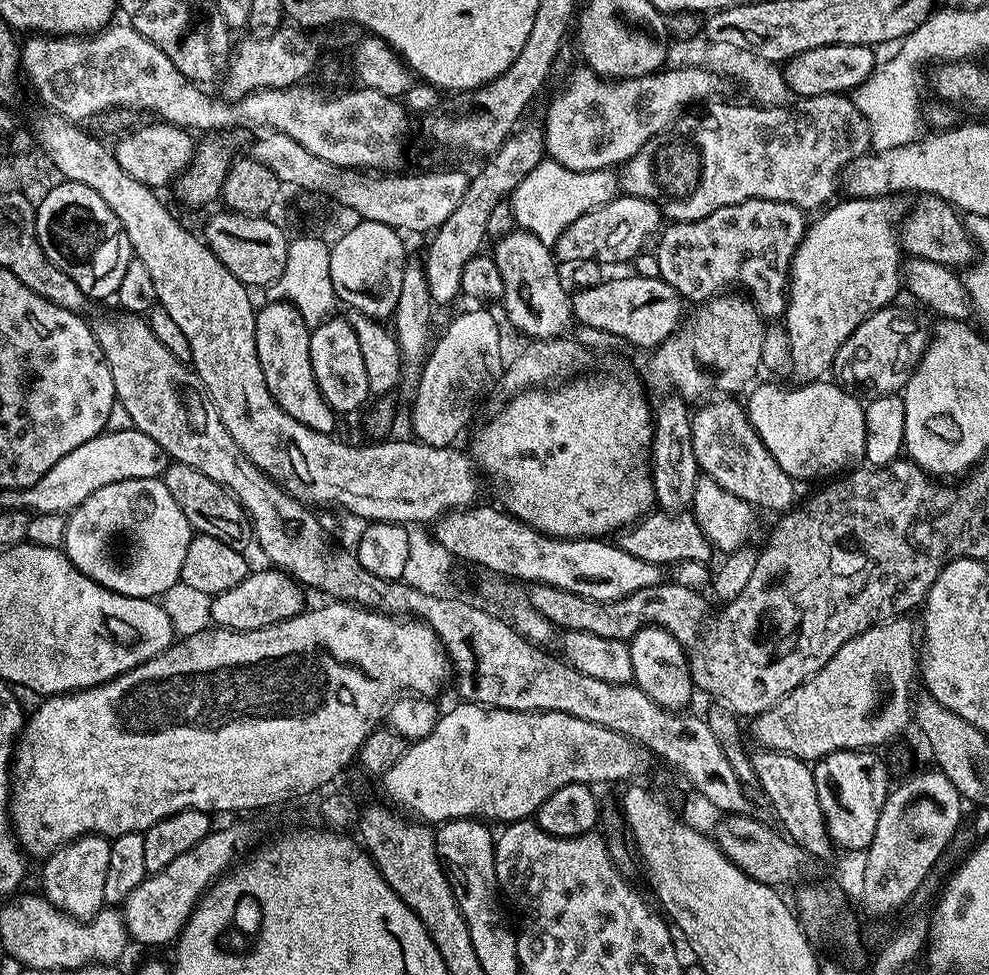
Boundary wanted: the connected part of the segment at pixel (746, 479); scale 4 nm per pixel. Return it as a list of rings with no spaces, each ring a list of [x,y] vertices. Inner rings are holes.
[[[736,398],[712,399],[701,403],[697,407],[701,408],[691,413],[694,458],[699,471],[722,490],[734,494],[734,498],[752,505],[753,509],[769,508],[775,514],[787,513],[797,503],[797,485],[792,477],[784,475],[752,429],[745,405],[741,401],[739,404]]]

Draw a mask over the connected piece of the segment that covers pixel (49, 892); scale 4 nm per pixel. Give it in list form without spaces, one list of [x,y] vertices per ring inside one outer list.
[[[79,836],[70,844],[61,844],[43,861],[42,895],[58,910],[79,920],[88,920],[105,907],[102,886],[106,884],[106,866],[110,862],[110,843],[105,837]]]

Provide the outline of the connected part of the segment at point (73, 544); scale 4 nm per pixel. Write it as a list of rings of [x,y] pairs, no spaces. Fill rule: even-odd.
[[[163,479],[116,481],[95,490],[67,513],[62,550],[82,574],[111,592],[123,596],[159,597],[159,592],[177,587],[179,563],[190,539],[190,529],[176,503],[170,498]]]

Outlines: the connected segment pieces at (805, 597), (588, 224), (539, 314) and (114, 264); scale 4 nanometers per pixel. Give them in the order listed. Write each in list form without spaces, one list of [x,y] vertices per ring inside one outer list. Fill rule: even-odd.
[[[769,537],[765,543],[766,548],[758,552],[756,564],[750,574],[746,586],[730,603],[723,605],[723,612],[720,618],[720,626],[710,626],[706,629],[706,618],[708,616],[708,606],[701,593],[690,591],[681,584],[675,582],[662,582],[654,587],[644,587],[642,590],[635,591],[634,594],[628,595],[625,599],[616,600],[616,640],[628,641],[640,629],[644,627],[660,627],[666,629],[668,633],[680,644],[685,653],[688,655],[688,672],[691,674],[693,685],[714,698],[719,707],[736,716],[754,718],[766,709],[770,709],[785,696],[786,693],[792,692],[809,677],[817,673],[838,652],[842,645],[845,645],[850,638],[872,628],[876,624],[887,621],[886,617],[880,616],[880,592],[876,588],[840,588],[840,548],[844,548],[844,540],[776,540]]]
[[[617,195],[609,204],[578,218],[554,241],[554,256],[561,265],[593,260],[596,264],[620,264],[632,260],[648,239],[661,231],[662,213],[656,205],[637,196]]]
[[[508,230],[495,241],[496,249],[490,252],[491,260],[496,264],[496,273],[500,275],[500,285],[504,291],[502,305],[504,316],[520,332],[525,332],[532,340],[554,340],[565,335],[568,327],[573,327],[574,317],[569,293],[564,293],[564,284],[556,273],[557,263],[545,241],[523,230]]]
[[[61,179],[59,183],[41,198],[40,205],[36,208],[36,217],[31,217],[30,223],[36,233],[36,242],[45,258],[58,266],[58,270],[62,270],[62,274],[66,274],[66,278],[70,278],[85,296],[93,301],[104,300],[107,296],[108,299],[115,297],[120,276],[126,270],[128,261],[133,259],[128,239],[120,231],[120,224],[112,211],[102,202],[102,198],[98,198],[98,194],[94,194],[94,190],[90,190],[90,186],[65,179]]]

